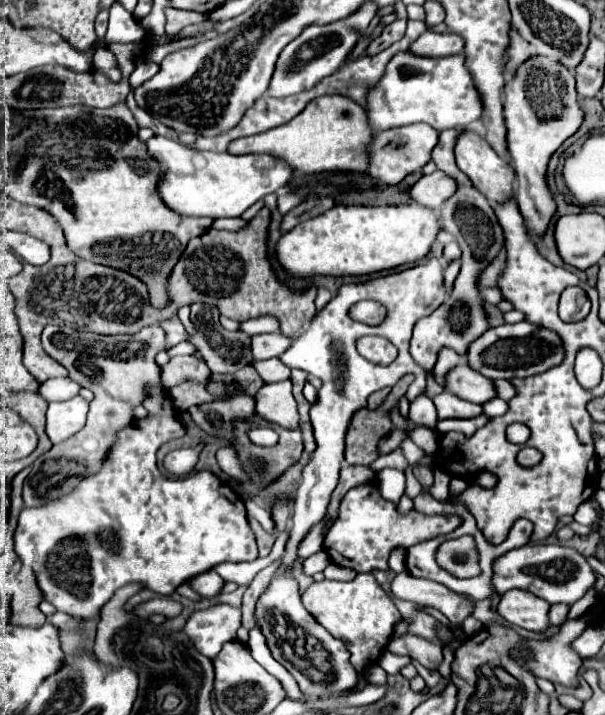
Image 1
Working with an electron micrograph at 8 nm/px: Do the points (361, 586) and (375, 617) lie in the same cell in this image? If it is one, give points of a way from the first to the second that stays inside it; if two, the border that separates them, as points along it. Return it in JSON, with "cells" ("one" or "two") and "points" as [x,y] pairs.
{"cells":"one","points":[[367,604]]}

